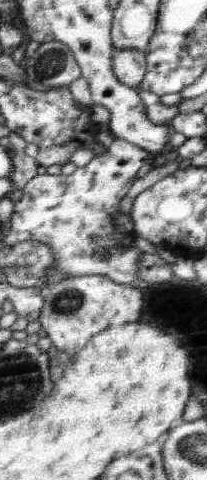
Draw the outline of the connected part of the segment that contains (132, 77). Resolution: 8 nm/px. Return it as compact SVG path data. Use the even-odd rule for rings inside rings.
M114 50L115 75L130 88L136 87L146 78L147 62L142 50Z

